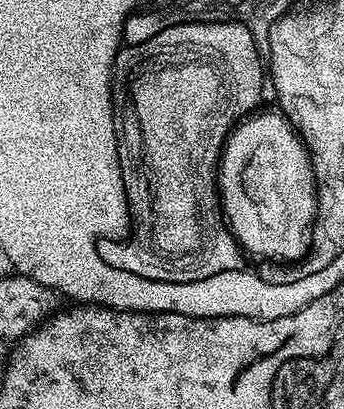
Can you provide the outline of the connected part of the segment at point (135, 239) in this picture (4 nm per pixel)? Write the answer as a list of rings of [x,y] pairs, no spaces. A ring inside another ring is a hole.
[[[217,20],[201,23],[184,23],[183,25],[177,25],[169,29],[163,29],[159,32],[159,37],[153,39],[153,42],[146,43],[143,47],[138,47],[134,45],[137,51],[130,51],[128,47],[122,47],[120,53],[115,57],[113,62],[113,117],[117,121],[117,156],[119,157],[119,165],[121,166],[121,176],[123,177],[123,195],[122,200],[125,202],[125,228],[119,229],[116,233],[98,233],[94,235],[96,239],[96,252],[99,253],[105,264],[119,269],[120,271],[126,271],[132,275],[138,275],[144,280],[149,281],[167,281],[168,283],[175,284],[189,284],[189,283],[199,283],[208,282],[208,279],[213,277],[218,273],[240,271],[244,268],[245,263],[243,263],[243,257],[245,258],[243,249],[238,243],[237,239],[233,236],[233,232],[226,222],[224,212],[222,210],[222,202],[220,200],[220,192],[218,190],[218,166],[219,160],[222,156],[222,148],[225,146],[229,134],[235,127],[233,126],[233,118],[242,115],[242,113],[247,113],[248,111],[254,110],[255,103],[253,99],[257,99],[261,95],[261,90],[266,90],[267,87],[267,71],[264,67],[261,68],[261,63],[263,63],[263,57],[257,50],[257,39],[252,38],[253,31],[249,31],[246,27],[241,27],[240,24],[234,24],[231,21],[219,22]]]

